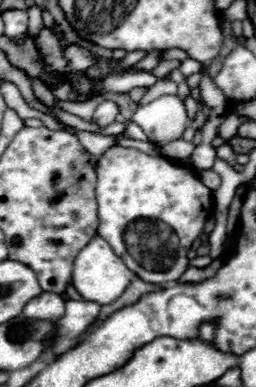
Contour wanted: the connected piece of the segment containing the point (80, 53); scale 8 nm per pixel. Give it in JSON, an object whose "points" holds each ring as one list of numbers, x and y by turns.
{"points":[[68,45,64,49,64,53,68,53,68,61,72,61,72,65,76,65,76,69,88,69,94,63,92,53,78,45]]}

